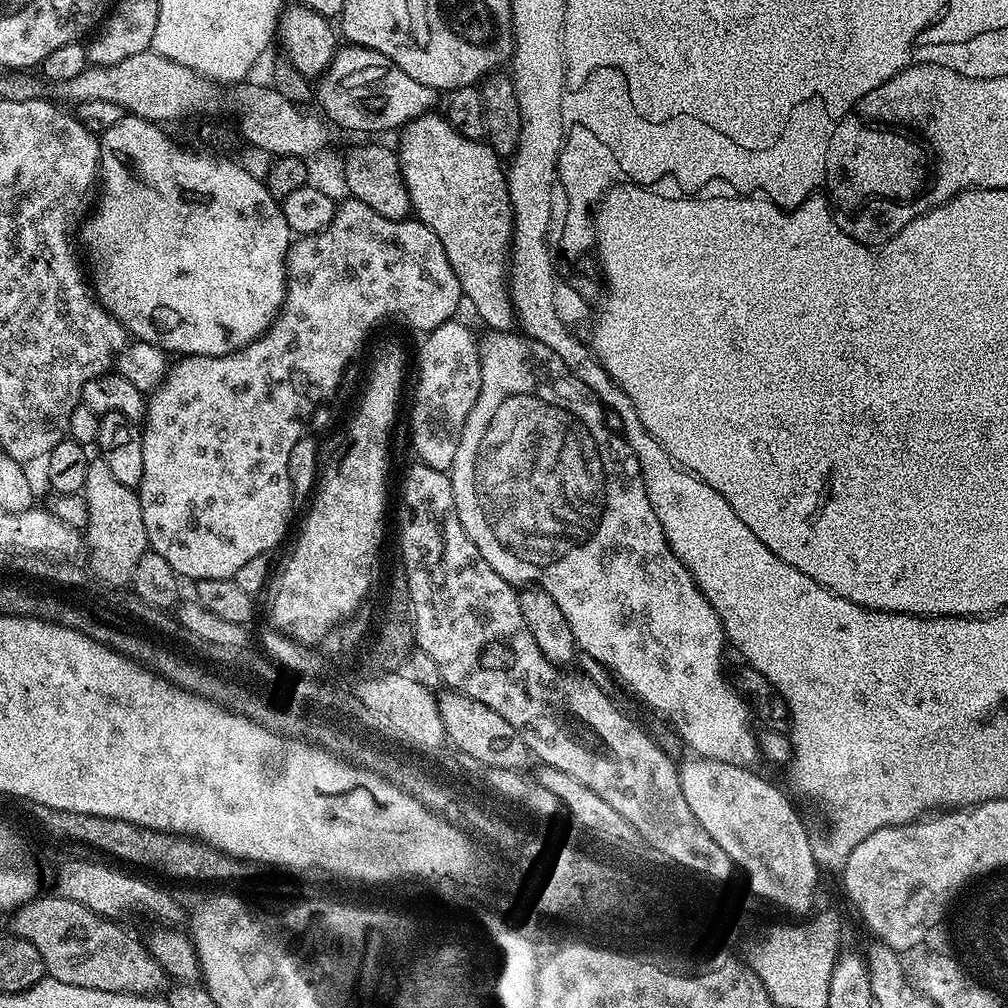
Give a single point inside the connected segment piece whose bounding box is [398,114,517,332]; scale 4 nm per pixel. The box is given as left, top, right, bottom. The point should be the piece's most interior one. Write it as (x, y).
(457, 187)

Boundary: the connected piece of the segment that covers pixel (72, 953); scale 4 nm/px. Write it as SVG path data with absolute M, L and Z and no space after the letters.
M59 894L51 895L37 896L10 916L11 931L34 942L38 954L42 954L45 973L51 979L70 982L70 986L135 996L151 996L159 993L160 987L165 987L164 968L148 951L143 939L135 940L123 928L123 923L99 916L94 910L82 906L82 902L74 902Z

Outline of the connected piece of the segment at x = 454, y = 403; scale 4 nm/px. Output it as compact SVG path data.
M449 322L433 328L431 332L423 337L424 345L420 348L420 377L416 380L416 397L412 400L412 448L416 451L415 459L421 464L430 466L434 470L442 470L448 472L454 462L454 454L458 454L458 442L462 430L466 426L466 418L470 414L470 410L474 406L474 402L478 398L478 390L482 382L482 370L480 369L480 345L478 343L477 333L472 333L464 324L456 324L457 322Z

